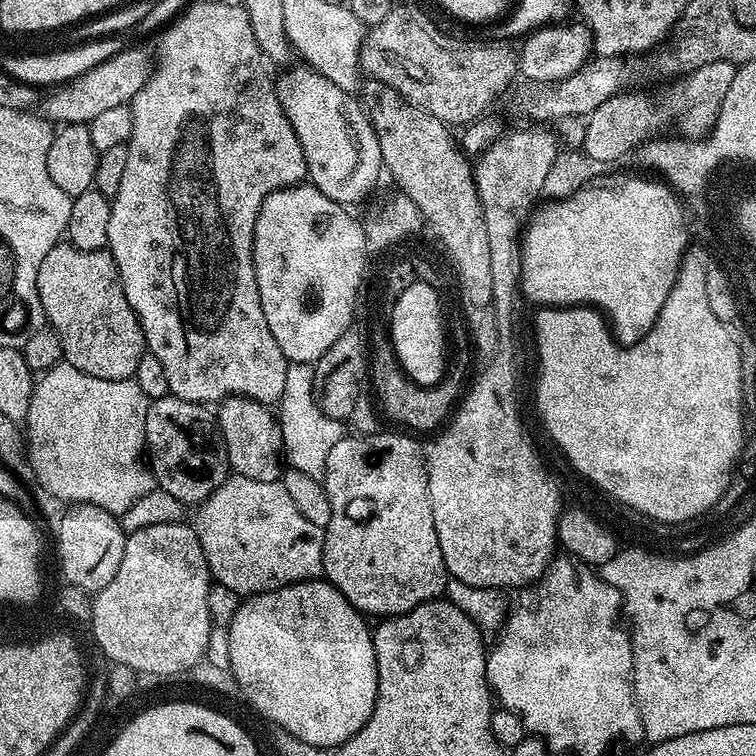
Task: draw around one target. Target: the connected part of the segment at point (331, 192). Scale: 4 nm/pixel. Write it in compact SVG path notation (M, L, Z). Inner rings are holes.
M310 66L289 67L284 77L275 81L276 93L282 110L302 142L306 154L307 179L326 198L345 206L353 206L372 192L384 168L382 150L378 146L376 131L368 121L364 105L329 76L323 76Z

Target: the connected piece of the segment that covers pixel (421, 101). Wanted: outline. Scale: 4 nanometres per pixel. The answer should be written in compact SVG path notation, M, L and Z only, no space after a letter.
M397 3L386 14L381 24L367 29L364 44L360 48L361 71L365 77L390 86L403 100L418 106L434 118L449 126L467 126L489 111L488 108L508 87L513 87L512 79L518 76L518 52L511 48L504 38L492 40L472 40L469 44L459 44L452 36L447 36L426 13L412 4Z

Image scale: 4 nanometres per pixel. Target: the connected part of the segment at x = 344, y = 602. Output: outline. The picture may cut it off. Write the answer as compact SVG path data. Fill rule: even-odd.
M324 578L284 585L280 589L251 595L240 603L242 604L237 606L232 621L227 621L226 624L230 634L230 672L234 677L235 687L244 691L244 696L252 703L253 710L258 715L265 716L270 723L277 724L275 727L279 731L288 732L302 742L310 742L310 746L335 750L350 738L354 738L354 734L358 734L358 730L362 730L362 726L366 726L376 705L376 695L378 694L378 666L372 641L373 629L370 624L368 628L367 622L369 623L369 621L366 619L365 613L359 612L333 584L328 583Z

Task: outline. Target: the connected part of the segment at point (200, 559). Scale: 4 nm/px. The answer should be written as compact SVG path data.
M191 523L159 524L129 532L124 541L122 562L118 562L114 578L110 578L91 601L90 635L112 664L130 666L137 674L176 676L187 668L195 669L205 659L214 627L212 604L208 601L212 588L214 581L206 555Z

